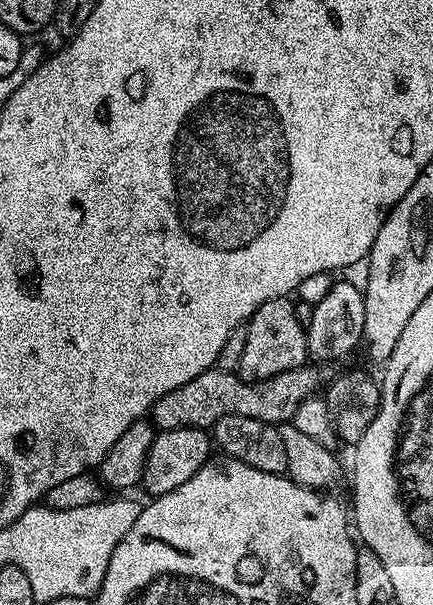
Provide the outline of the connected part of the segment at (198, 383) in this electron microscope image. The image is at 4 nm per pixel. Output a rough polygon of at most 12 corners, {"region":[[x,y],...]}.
{"region":[[215,366],[155,402],[155,429],[210,430],[228,414],[275,426],[329,367],[240,380]]}

